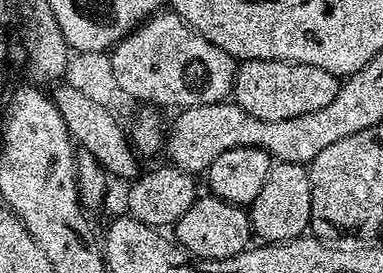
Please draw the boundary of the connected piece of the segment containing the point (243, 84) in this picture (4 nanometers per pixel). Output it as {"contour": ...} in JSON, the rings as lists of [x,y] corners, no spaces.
{"contour":[[[243,61],[237,66],[237,74],[233,80],[232,100],[247,115],[255,115],[255,119],[274,121],[275,119],[295,119],[295,115],[308,115],[311,111],[319,111],[335,99],[341,90],[341,81],[331,71],[323,71],[323,67],[311,67],[307,63],[294,61]]]}

